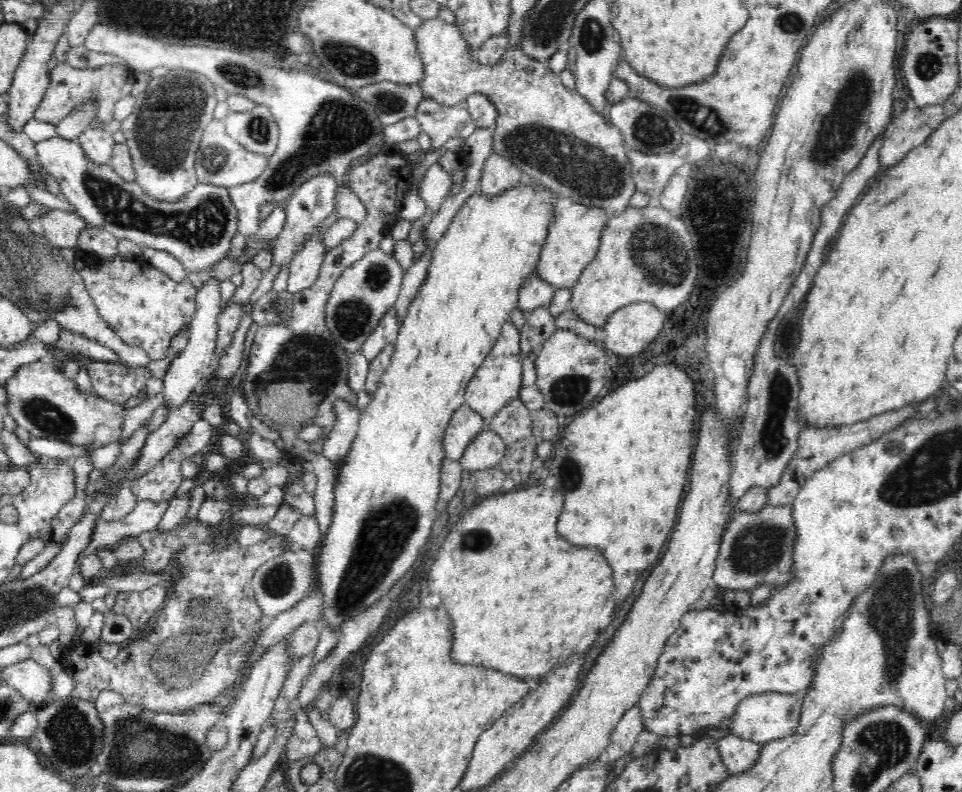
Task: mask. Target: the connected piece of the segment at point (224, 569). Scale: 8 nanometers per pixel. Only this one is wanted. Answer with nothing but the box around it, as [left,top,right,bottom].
[61,517,285,715]

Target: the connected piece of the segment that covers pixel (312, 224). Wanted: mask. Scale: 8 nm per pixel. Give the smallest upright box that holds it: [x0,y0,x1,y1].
[249,171,336,303]

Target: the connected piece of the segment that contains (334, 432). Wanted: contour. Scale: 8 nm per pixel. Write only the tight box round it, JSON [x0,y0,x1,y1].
[321,404,360,463]

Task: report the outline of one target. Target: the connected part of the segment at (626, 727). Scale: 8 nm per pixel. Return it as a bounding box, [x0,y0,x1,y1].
[604,703,645,764]

